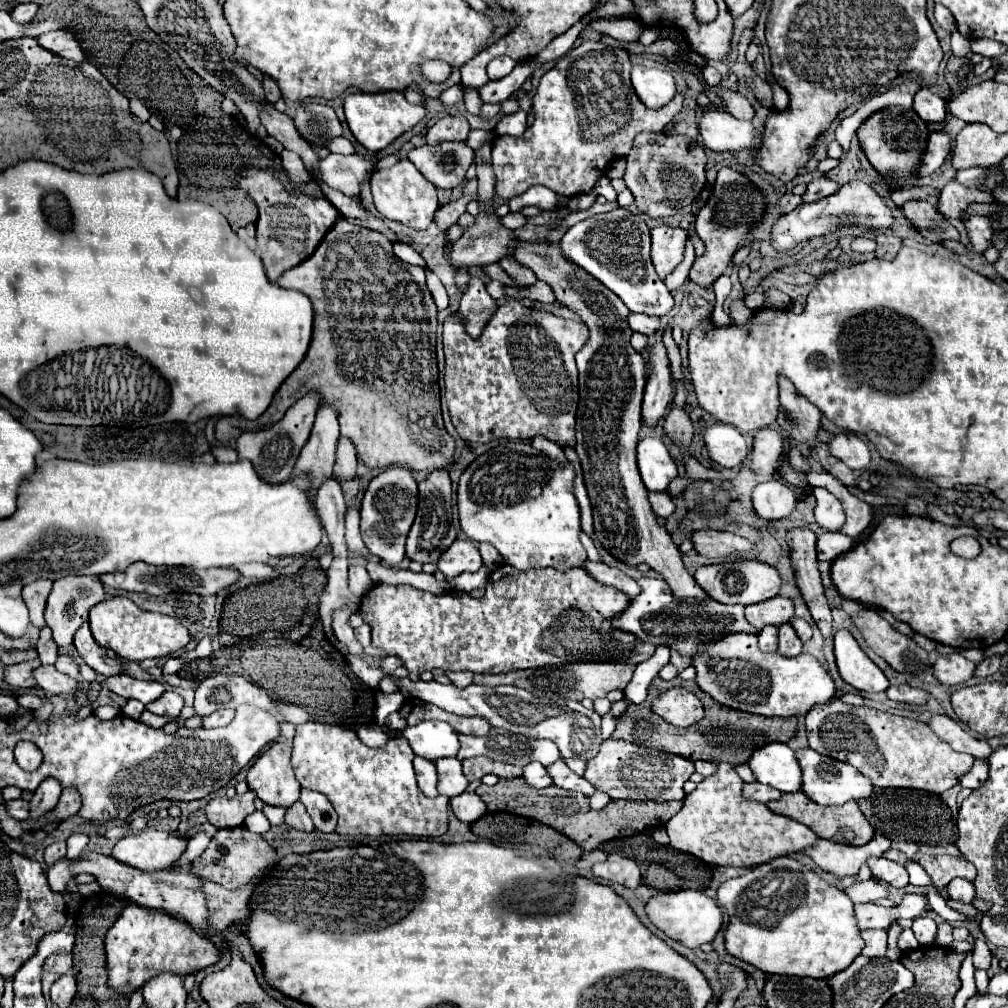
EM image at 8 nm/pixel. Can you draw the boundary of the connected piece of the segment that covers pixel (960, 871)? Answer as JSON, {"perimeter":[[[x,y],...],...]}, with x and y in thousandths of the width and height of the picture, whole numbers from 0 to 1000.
{"perimeter":[[[915,849],[909,855],[921,865],[931,883],[940,879],[944,871],[966,873],[968,869],[968,861],[962,855],[946,849]]]}

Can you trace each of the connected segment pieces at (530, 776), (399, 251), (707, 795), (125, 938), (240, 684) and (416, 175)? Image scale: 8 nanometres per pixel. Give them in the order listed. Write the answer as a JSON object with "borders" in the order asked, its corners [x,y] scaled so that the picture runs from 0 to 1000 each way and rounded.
{"borders":[[[[526,756],[524,760],[520,760],[520,774],[528,780],[528,782],[544,782],[548,780],[548,772],[542,766],[542,762],[536,756]]],[[[393,240],[390,242],[390,250],[400,260],[420,266],[423,265],[423,260],[418,252],[413,250],[407,243]]],[[[714,758],[712,766],[698,772],[692,782],[679,792],[679,802],[661,817],[665,839],[688,847],[706,859],[744,861],[766,851],[794,845],[806,839],[812,829],[798,817],[766,808],[760,798],[736,792],[736,772],[726,758]]],[[[127,897],[119,911],[105,927],[105,962],[107,978],[121,988],[129,988],[139,982],[149,970],[159,964],[192,966],[218,952],[216,940],[202,929],[194,927],[187,917],[171,911],[165,905],[147,903],[135,897]]],[[[212,669],[212,671],[206,671],[198,681],[196,685],[193,685],[192,691],[192,704],[194,709],[199,711],[208,709],[212,704],[218,702],[217,697],[223,697],[223,701],[233,703],[240,698],[247,698],[256,702],[272,702],[272,692],[262,687],[261,683],[255,682],[252,679],[248,679],[245,674],[234,669]]],[[[397,159],[389,167],[375,169],[373,177],[369,177],[369,194],[373,208],[381,216],[391,218],[407,228],[423,228],[429,222],[431,210],[435,206],[433,187],[427,181],[423,181],[423,177],[419,177],[419,173],[407,159]]]]}

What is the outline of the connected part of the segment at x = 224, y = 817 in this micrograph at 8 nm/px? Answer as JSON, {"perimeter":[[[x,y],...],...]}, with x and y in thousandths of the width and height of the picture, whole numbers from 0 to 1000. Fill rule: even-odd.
{"perimeter":[[[246,784],[244,788],[234,788],[232,792],[212,792],[204,800],[204,812],[214,821],[232,821],[242,815],[246,808],[250,808],[254,794],[254,786]]]}

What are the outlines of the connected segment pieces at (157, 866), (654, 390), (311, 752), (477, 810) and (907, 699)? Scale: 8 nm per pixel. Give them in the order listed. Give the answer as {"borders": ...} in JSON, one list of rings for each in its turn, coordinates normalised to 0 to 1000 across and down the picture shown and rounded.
{"borders":[[[[141,823],[117,833],[111,849],[137,863],[155,865],[171,861],[183,847],[185,839],[187,831],[175,825]]],[[[651,339],[645,345],[647,371],[641,381],[639,399],[637,399],[637,419],[643,425],[649,425],[653,417],[661,411],[663,401],[667,397],[667,375],[661,345],[657,339]]],[[[302,716],[294,720],[292,728],[292,742],[290,742],[290,762],[294,766],[294,774],[300,782],[308,782],[319,786],[335,806],[335,819],[333,825],[337,829],[345,829],[349,835],[359,835],[365,831],[375,831],[379,827],[403,827],[403,829],[417,829],[417,831],[435,831],[444,823],[444,792],[433,790],[425,792],[417,786],[409,762],[411,746],[403,732],[387,732],[377,742],[367,742],[357,736],[351,724],[317,718],[317,716]]],[[[458,786],[456,790],[446,792],[448,804],[454,810],[454,813],[468,817],[472,815],[476,810],[482,808],[482,798],[478,796],[478,792],[472,786]]],[[[895,679],[895,681],[883,681],[879,685],[881,692],[885,696],[897,696],[897,698],[917,698],[917,694],[921,696],[923,688],[917,687],[915,683],[905,683],[903,679]]]]}

